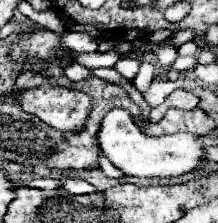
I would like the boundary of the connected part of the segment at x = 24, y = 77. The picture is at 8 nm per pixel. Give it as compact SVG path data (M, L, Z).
M22 71L16 79L16 87L38 87L42 83L42 75L40 73L32 73L32 71Z

